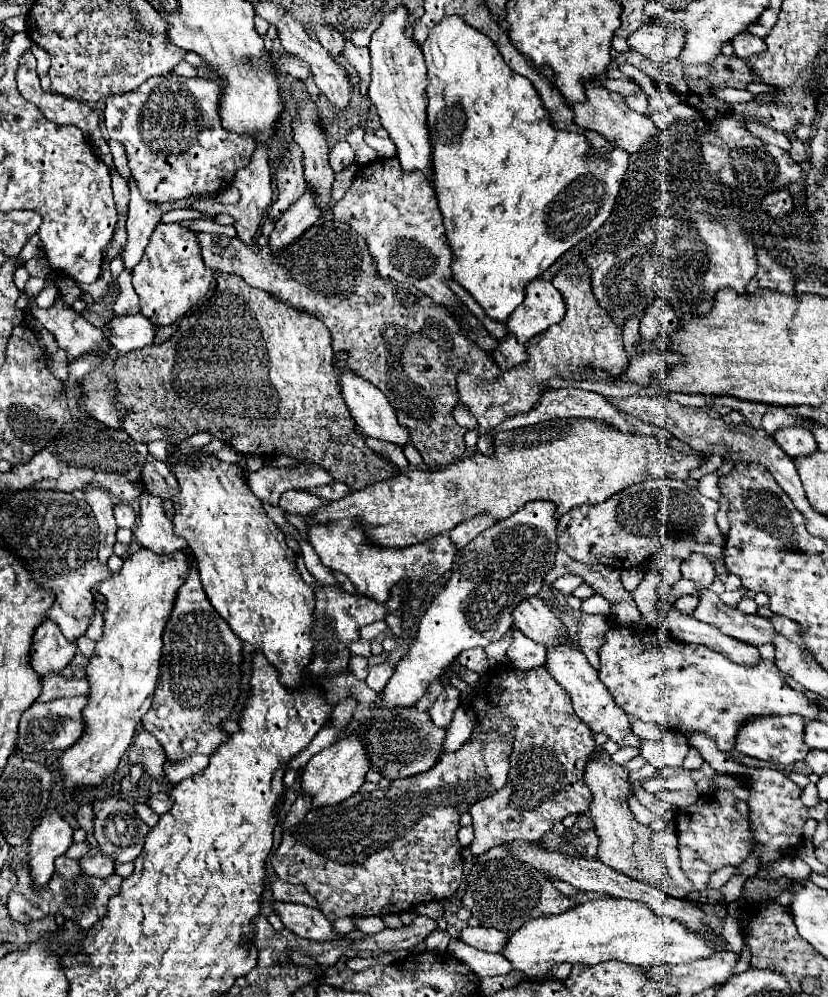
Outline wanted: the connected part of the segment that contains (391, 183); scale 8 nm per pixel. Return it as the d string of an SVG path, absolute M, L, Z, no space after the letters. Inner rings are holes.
M395 156L375 160L359 168L345 198L341 198L331 212L335 220L347 222L367 240L381 278L413 284L445 308L461 304L445 286L445 282L451 280L453 256L445 240L443 218L429 178L415 172L403 172Z

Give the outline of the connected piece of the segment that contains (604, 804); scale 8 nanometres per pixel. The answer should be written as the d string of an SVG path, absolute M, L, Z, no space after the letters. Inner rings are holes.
M597 750L593 758L587 764L585 770L585 782L589 790L593 792L593 802L589 806L589 816L595 822L595 832L601 840L597 848L597 860L607 864L609 868L627 874L629 878L635 878L639 882L647 882L651 886L671 886L671 880L667 878L667 872L659 858L651 854L651 838L653 830L649 826L639 824L627 804L627 796L631 794L629 782L627 782L627 770L619 764L613 764L611 756L603 750Z

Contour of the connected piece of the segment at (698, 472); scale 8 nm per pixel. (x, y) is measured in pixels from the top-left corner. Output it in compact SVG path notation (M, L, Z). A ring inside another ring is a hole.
M711 454L711 456L707 456L707 458L705 458L705 464L703 464L703 466L699 466L699 468L695 468L689 476L691 476L691 478L695 478L695 480L699 480L699 478L703 478L705 474L715 472L721 464L723 464L723 458L721 458L721 456Z

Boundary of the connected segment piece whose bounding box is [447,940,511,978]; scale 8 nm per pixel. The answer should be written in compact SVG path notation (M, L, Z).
M451 940L447 950L457 960L461 960L463 964L467 964L467 968L473 974L477 974L479 978L503 976L503 974L511 972L511 962L507 962L507 958L503 958L501 954L485 954L481 950L465 946L461 940Z

